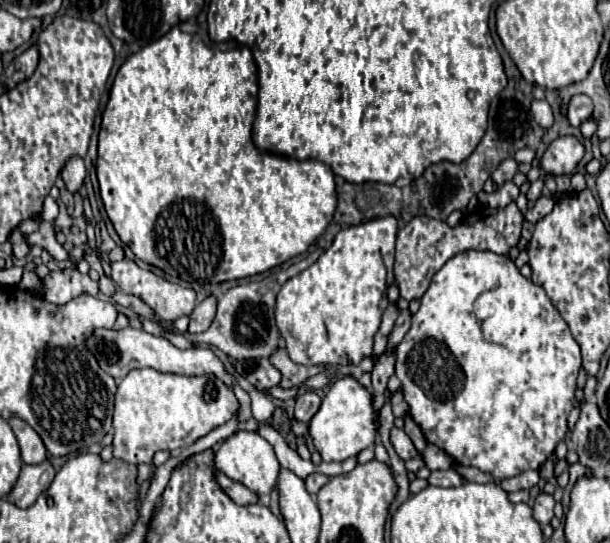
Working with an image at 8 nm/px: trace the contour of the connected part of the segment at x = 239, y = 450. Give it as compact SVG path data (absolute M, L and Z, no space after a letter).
M237 431L229 439L225 439L221 443L219 451L215 453L215 465L221 473L231 477L233 481L243 483L247 489L255 491L257 495L271 493L271 489L277 485L277 477L279 477L279 469L281 469L277 457L275 457L273 445L255 431Z

